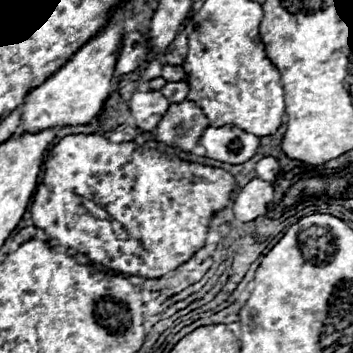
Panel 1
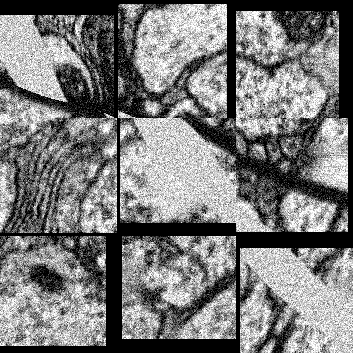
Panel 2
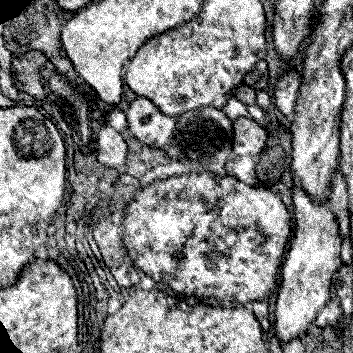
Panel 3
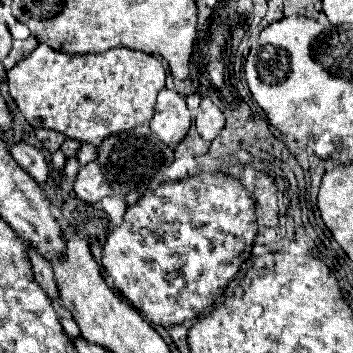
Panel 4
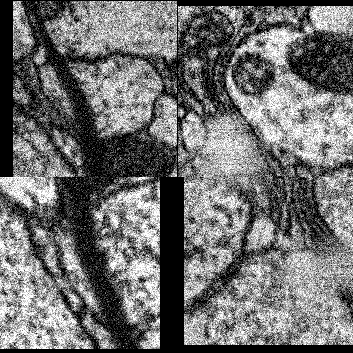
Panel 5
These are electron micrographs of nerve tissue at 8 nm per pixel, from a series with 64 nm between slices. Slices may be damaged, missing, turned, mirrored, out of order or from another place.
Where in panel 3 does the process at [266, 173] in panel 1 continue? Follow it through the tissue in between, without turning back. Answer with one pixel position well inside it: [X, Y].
[115, 118]

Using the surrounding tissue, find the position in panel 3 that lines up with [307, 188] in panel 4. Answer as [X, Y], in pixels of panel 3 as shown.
[74, 259]

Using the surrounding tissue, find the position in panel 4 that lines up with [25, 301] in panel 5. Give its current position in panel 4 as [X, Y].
[16, 313]

